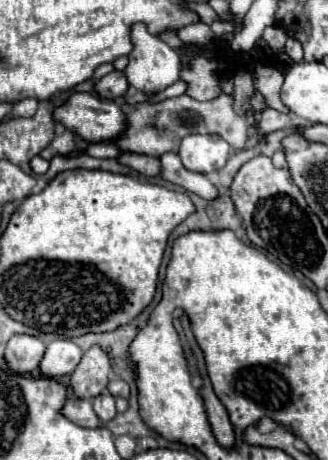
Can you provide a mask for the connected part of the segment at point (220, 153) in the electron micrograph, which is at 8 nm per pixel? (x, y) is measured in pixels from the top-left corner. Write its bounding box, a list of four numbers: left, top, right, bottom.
[179,134,231,174]

